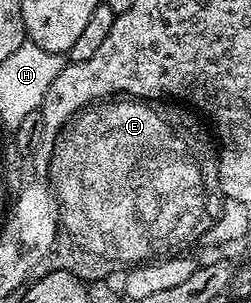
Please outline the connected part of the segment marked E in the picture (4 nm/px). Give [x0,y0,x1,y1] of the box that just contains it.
[48,96,224,282]

